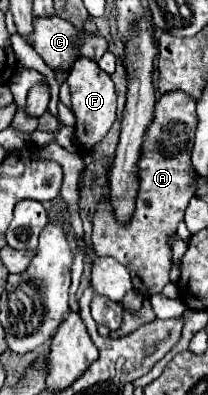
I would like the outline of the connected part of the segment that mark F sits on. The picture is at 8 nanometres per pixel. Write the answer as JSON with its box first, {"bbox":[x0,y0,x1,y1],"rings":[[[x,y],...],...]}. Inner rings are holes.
{"bbox":[66,57,116,153],"rings":[[[80,57],[74,65],[72,71],[66,79],[68,87],[70,87],[70,95],[72,95],[72,111],[76,115],[76,125],[74,125],[74,133],[76,133],[76,143],[80,147],[82,153],[92,151],[110,131],[110,127],[114,125],[116,119],[116,91],[114,91],[114,81],[110,79],[108,73],[104,73],[96,61]]]}

